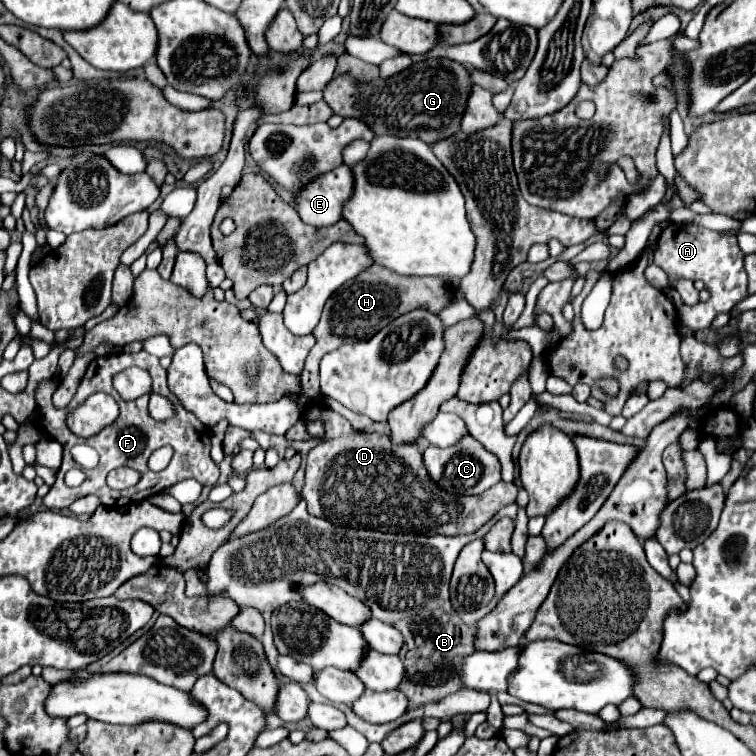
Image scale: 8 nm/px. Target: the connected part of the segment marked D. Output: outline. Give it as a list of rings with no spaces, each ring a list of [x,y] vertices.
[[[334,411],[300,415],[296,425],[286,431],[286,439],[314,439],[306,429],[312,419],[322,421],[324,443],[308,453],[302,497],[308,503],[308,513],[316,517],[324,517],[336,525],[394,533],[462,535],[474,533],[488,523],[498,509],[516,501],[516,485],[504,481],[480,493],[480,497],[452,497],[452,493],[444,493],[428,477],[418,445],[392,445],[390,437],[384,433],[360,433],[352,429],[344,417],[336,419]]]

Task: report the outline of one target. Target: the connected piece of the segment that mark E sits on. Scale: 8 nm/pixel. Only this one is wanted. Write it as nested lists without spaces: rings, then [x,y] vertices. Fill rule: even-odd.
[[[340,165],[324,177],[316,177],[296,193],[294,209],[312,227],[334,225],[342,217],[342,205],[352,195],[352,169]]]

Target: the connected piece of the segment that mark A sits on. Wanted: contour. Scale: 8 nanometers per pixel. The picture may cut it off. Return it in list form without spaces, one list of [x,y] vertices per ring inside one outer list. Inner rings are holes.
[[[684,223],[684,225],[668,225],[660,237],[654,251],[654,263],[662,267],[668,277],[686,277],[686,279],[700,279],[704,281],[704,287],[710,293],[710,299],[706,303],[694,305],[694,307],[682,307],[680,319],[686,327],[692,331],[706,329],[714,321],[716,315],[728,313],[732,305],[740,303],[746,297],[746,271],[742,265],[744,253],[738,246],[737,239],[732,235],[724,235],[718,231],[710,231],[702,225]]]

